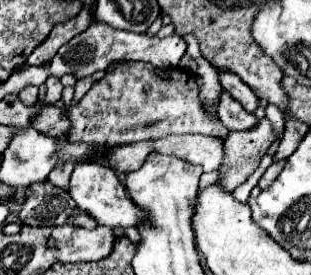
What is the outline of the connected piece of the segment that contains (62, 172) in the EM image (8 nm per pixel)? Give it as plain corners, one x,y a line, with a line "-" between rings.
72,162
60,164
60,166
56,166
56,168
50,172
48,180
54,182
54,184
58,184
58,188
68,190
68,188
70,188
70,172
72,172
72,170
74,170
74,164
72,164

